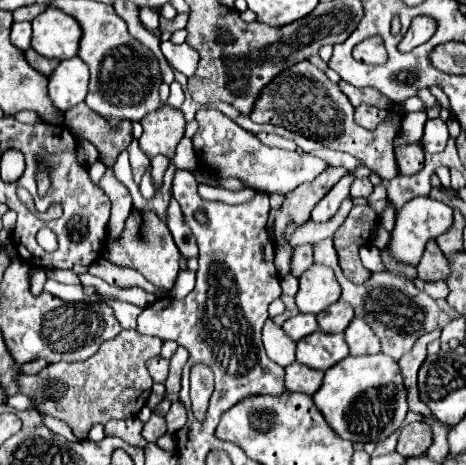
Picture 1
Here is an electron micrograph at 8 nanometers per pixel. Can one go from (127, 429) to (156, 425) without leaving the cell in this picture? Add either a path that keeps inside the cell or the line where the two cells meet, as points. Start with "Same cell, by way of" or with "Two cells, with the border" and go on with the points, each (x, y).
Two cells, with the border (144, 424), (142, 436), (149, 443)

